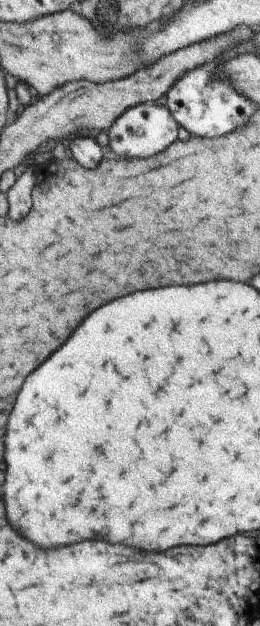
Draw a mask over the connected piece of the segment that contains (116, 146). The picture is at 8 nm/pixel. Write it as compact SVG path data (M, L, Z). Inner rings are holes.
M143 103L123 112L108 128L109 148L121 158L149 158L177 140L179 127L167 107Z

